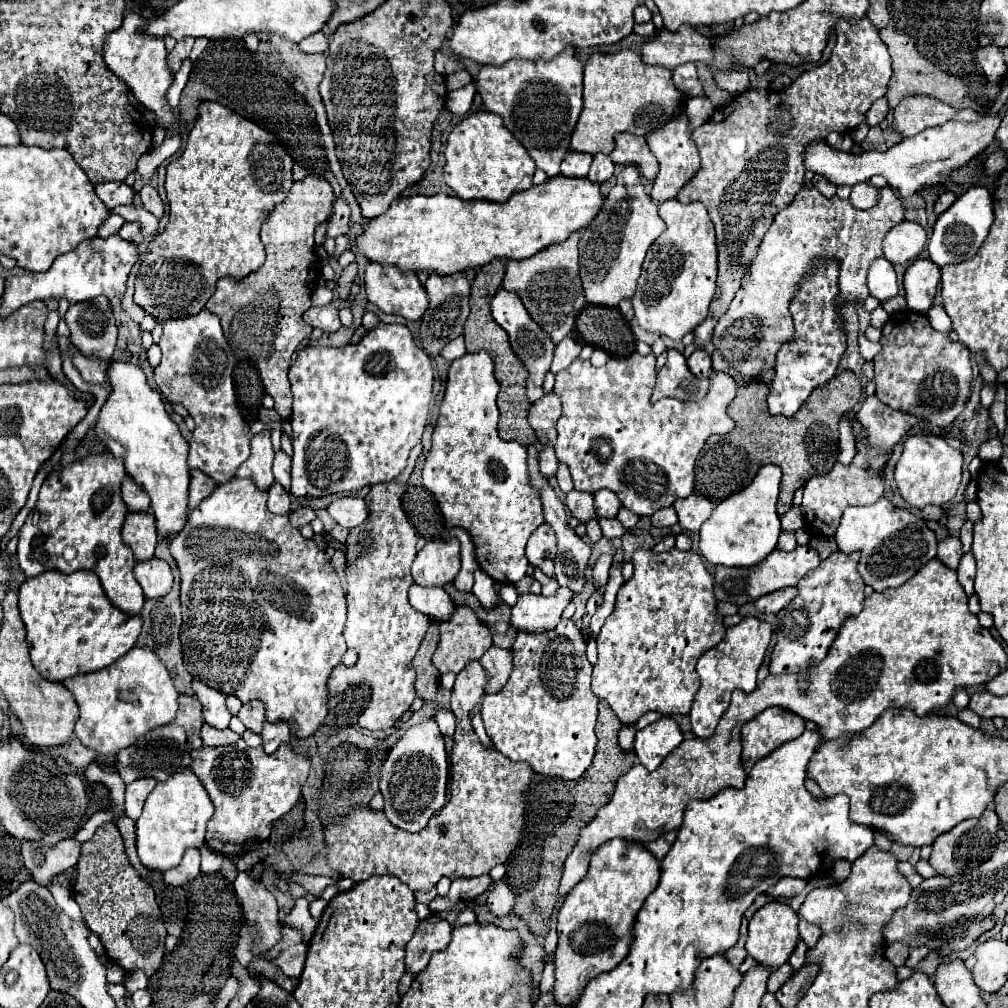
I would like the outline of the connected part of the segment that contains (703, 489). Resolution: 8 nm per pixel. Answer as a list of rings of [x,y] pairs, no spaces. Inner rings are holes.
[[[851,370],[835,374],[825,386],[825,406],[811,410],[803,406],[793,420],[787,416],[771,416],[767,410],[769,386],[765,382],[741,382],[737,396],[729,406],[729,416],[735,418],[735,430],[725,436],[711,436],[703,446],[697,464],[695,464],[695,490],[703,496],[719,502],[733,492],[749,486],[757,470],[765,464],[775,464],[783,470],[781,494],[779,494],[779,514],[785,514],[793,508],[793,492],[803,488],[803,484],[817,474],[827,474],[837,462],[839,454],[839,432],[837,424],[843,414],[861,398],[859,378]],[[725,440],[733,446],[725,446]]]

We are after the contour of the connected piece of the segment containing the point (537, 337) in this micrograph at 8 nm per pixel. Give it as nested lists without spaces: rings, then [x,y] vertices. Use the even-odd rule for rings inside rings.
[[[499,288],[499,292],[493,296],[491,300],[491,314],[493,318],[499,322],[499,326],[509,334],[509,340],[511,340],[511,348],[513,352],[521,358],[521,362],[525,364],[527,372],[529,372],[529,378],[527,378],[527,396],[531,402],[537,402],[541,396],[543,396],[543,390],[541,390],[541,384],[543,384],[543,378],[545,374],[549,372],[549,364],[551,364],[551,358],[553,358],[553,342],[551,338],[531,320],[531,316],[527,314],[521,298],[517,298],[515,292],[507,292],[503,288]]]

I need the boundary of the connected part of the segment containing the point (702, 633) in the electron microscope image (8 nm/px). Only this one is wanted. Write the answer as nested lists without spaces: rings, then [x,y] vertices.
[[[673,548],[669,552],[653,554],[651,550],[637,550],[631,562],[635,566],[633,578],[619,588],[615,608],[597,636],[599,658],[593,666],[591,682],[593,694],[605,700],[623,724],[635,724],[649,710],[665,716],[687,714],[699,690],[695,664],[699,656],[717,646],[725,634],[721,616],[715,612],[717,600],[713,596],[713,576],[707,572],[697,552]]]

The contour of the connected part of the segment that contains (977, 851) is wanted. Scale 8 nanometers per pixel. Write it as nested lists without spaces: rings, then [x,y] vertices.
[[[985,810],[981,818],[965,820],[957,824],[953,830],[937,836],[933,842],[933,852],[929,858],[929,864],[935,868],[937,874],[941,876],[957,876],[957,874],[969,874],[977,870],[977,866],[983,864],[983,860],[989,860],[995,846],[997,846],[997,826],[999,826],[999,816],[995,810]]]

